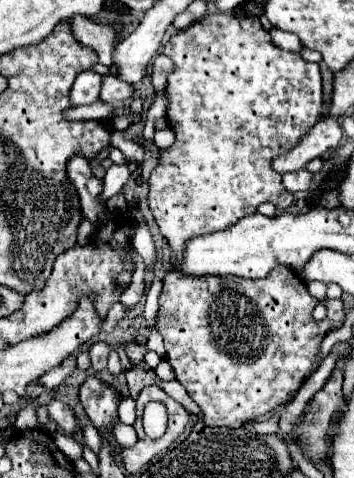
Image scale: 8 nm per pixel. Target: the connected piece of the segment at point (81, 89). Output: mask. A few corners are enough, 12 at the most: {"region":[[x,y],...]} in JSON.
{"region":[[85,70],[75,78],[75,106],[99,100],[103,76]]}

